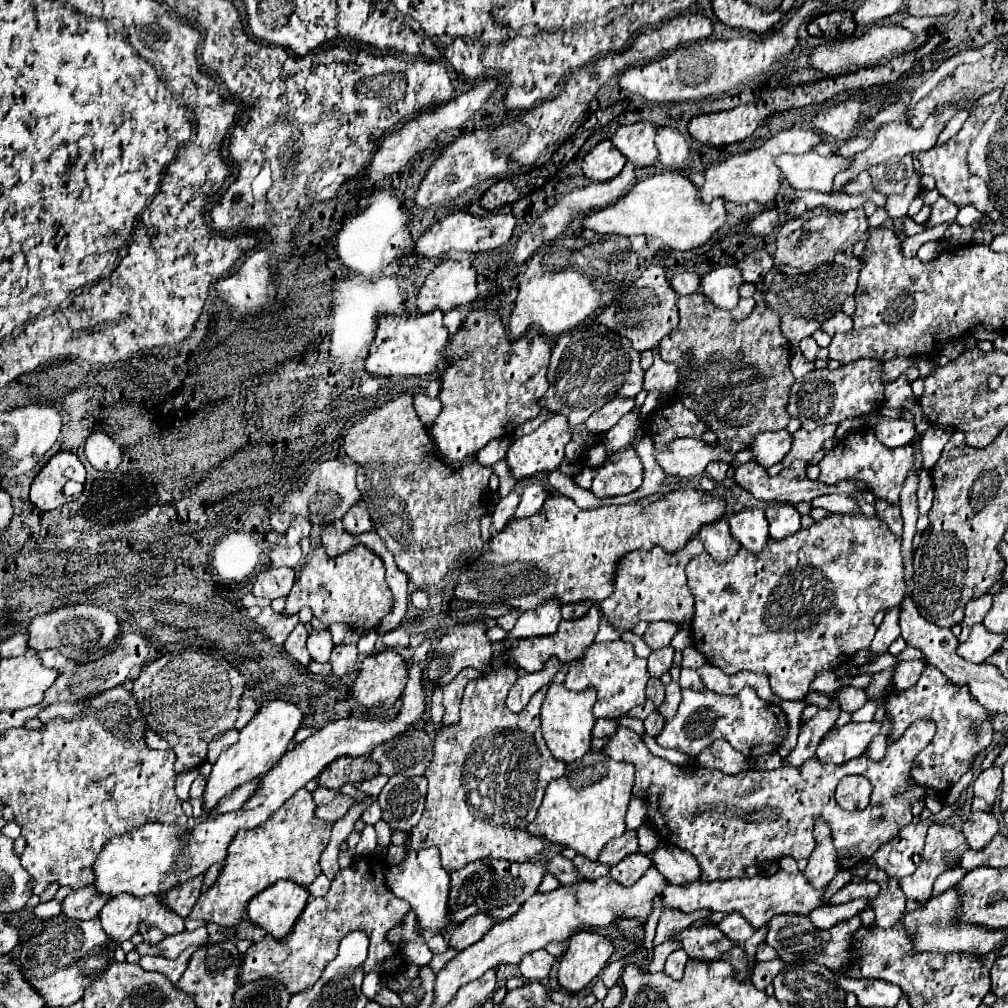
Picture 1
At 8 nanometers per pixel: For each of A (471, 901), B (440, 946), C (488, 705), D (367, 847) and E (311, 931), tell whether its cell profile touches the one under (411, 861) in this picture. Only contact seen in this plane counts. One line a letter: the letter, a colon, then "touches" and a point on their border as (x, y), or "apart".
A: touches (447, 899)
B: touches (434, 930)
C: touches (425, 849)
D: apart
E: touches (391, 889)

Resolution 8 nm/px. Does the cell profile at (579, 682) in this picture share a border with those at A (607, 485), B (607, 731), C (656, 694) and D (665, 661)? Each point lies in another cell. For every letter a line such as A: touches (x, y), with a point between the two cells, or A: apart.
A: apart
B: touches (606, 718)
C: touches (645, 689)
D: touches (647, 668)

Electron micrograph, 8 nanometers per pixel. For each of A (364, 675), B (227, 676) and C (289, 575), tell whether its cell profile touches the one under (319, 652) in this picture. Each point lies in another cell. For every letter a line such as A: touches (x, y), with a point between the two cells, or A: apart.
A: apart
B: apart
C: apart

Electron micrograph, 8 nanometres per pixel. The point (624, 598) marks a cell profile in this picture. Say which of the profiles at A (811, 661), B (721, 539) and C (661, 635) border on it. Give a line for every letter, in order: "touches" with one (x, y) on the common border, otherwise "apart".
A: touches (689, 587)
B: touches (701, 542)
C: touches (664, 620)

